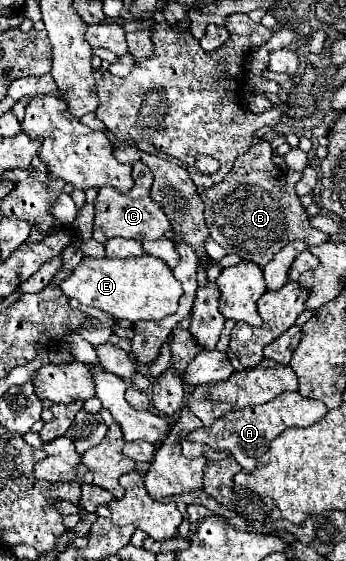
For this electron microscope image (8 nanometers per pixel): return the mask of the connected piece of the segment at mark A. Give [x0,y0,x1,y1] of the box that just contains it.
[186,392,328,470]

